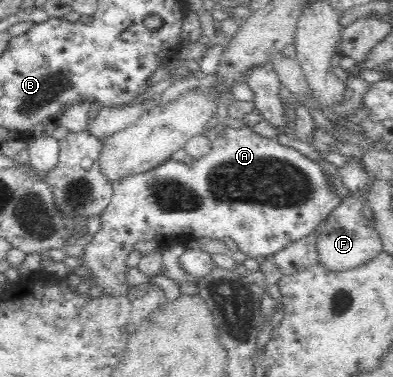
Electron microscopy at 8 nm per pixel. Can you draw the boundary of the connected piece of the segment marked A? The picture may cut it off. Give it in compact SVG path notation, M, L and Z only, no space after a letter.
M225 126L223 133L220 133L212 141L211 149L208 153L209 154L206 154L206 156L196 161L186 160L176 162L176 160L168 160L161 166L152 168L150 172L142 172L136 174L136 176L124 176L124 178L114 186L110 204L104 209L104 212L100 214L101 229L93 235L92 241L86 244L84 254L78 256L79 259L82 259L81 265L86 265L90 268L91 274L88 278L90 278L90 284L92 284L92 286L101 286L104 289L104 295L114 295L116 297L127 295L127 292L134 288L134 286L126 281L126 275L124 275L128 255L138 247L137 242L152 238L156 239L162 245L170 246L172 244L182 245L194 237L222 241L224 236L228 236L228 238L232 238L232 240L236 242L239 246L239 250L243 252L246 258L259 260L266 256L270 257L276 254L276 252L280 252L280 250L288 246L288 244L296 242L296 240L300 240L300 238L304 238L304 236L310 236L312 232L319 232L322 224L326 222L326 218L328 218L328 216L332 214L332 210L340 204L341 198L334 187L328 183L326 173L324 173L320 164L317 164L314 160L310 160L310 158L307 158L293 147L279 144L276 139L260 136L258 133L255 133L250 126L242 128Z

